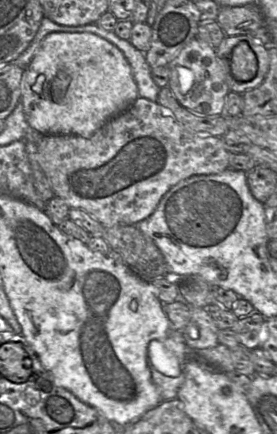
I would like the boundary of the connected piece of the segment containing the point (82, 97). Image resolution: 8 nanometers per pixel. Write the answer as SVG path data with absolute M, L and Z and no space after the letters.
M52 32L41 42L22 78L21 103L28 125L44 135L91 137L139 97L122 51L88 32Z

